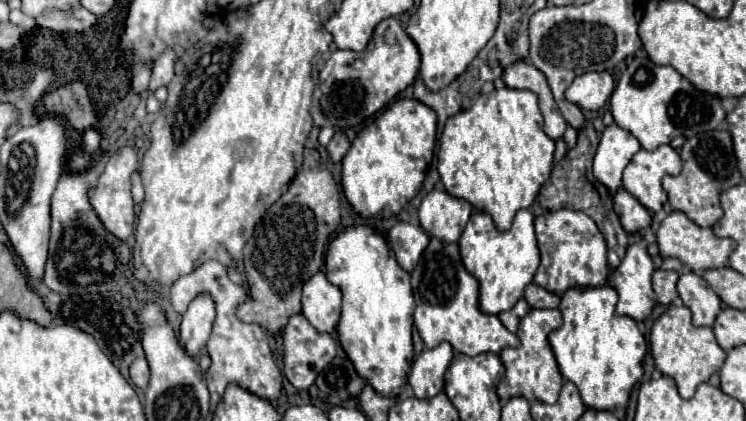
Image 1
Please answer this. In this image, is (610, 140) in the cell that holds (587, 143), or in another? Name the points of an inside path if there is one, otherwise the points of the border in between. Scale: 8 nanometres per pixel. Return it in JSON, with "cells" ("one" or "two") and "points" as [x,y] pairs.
{"cells":"two","points":[[599,135],[598,147],[592,162],[592,172],[597,181],[607,186],[612,196]]}

